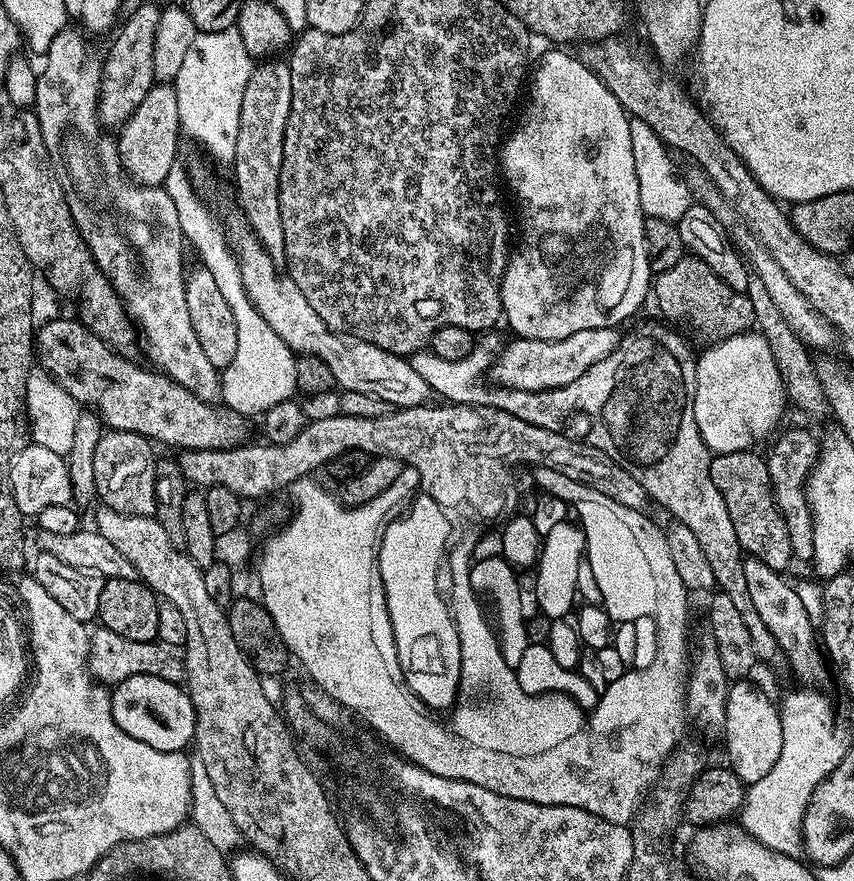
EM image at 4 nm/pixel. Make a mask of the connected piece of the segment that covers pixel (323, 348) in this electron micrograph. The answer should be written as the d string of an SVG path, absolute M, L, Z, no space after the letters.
M235 215L229 218L228 224L226 220L226 235L240 261L246 294L258 314L262 314L270 330L274 330L274 334L278 334L278 338L282 338L288 348L301 356L322 358L322 362L330 366L330 374L334 374L337 385L343 391L373 395L393 409L416 408L433 399L432 388L426 386L426 381L415 373L412 364L405 357L396 356L370 342L362 342L353 336L342 336L339 332L330 330L330 326L326 326L326 322L322 322L322 318L314 314L314 306L306 302L306 294L298 290L295 282L285 278L282 272L280 277L280 272L276 269L277 261L260 245L260 239L252 233L252 228L243 215Z

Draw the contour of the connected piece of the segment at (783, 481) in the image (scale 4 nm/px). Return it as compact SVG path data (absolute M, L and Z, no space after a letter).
M792 428L772 448L772 453L767 453L768 469L770 470L770 482L774 490L774 502L786 522L786 534L790 534L790 550L793 557L800 560L811 561L814 554L814 522L812 511L808 505L808 476L820 456L820 446L817 437L812 437L804 428Z

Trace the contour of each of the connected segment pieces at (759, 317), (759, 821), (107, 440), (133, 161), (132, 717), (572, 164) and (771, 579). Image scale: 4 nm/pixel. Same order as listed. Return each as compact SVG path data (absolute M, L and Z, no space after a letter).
M755 278L749 279L747 294L754 308L755 327L769 343L774 360L778 364L779 372L783 376L787 399L791 402L791 405L793 402L798 409L818 420L824 416L827 417L830 412L828 400L825 398L819 373L816 369L814 370L814 364L808 356L810 352L807 345L804 345L798 336L790 330L790 326L786 325L786 320L779 313L778 306L770 299L762 281Z
M782 752L778 762L774 762L774 766L770 769L770 774L766 774L766 778L754 782L747 789L746 807L742 812L744 830L772 852L780 852L784 856L799 857L804 846L804 835L802 834L804 815L810 806L814 790L818 790L818 786L826 777L828 775L825 774L824 768L808 768L808 760L800 760L800 768L792 768L792 752Z
M108 430L103 433L94 449L94 482L99 503L110 510L118 510L118 514L134 514L135 516L155 516L155 466L157 453L152 453L153 441L147 440L137 432L118 432Z
M157 82L153 84L150 94L142 98L138 110L134 110L123 128L119 129L122 166L136 183L159 188L170 170L177 167L176 151L180 148L180 140L182 141L182 133L178 118L178 94L171 83Z
M138 674L111 689L112 717L130 738L154 746L154 750L184 752L193 743L196 734L196 715L192 699L181 685L162 678Z
M556 50L560 52L544 52L540 56L540 61L535 64L530 72L530 84L532 80L532 89L528 92L528 105L524 108L524 117L520 120L520 125L513 130L512 133L507 133L506 139L503 141L502 147L498 152L498 168L502 173L503 183L506 185L508 183L508 188L512 191L512 196L516 199L516 204L520 207L520 245L515 245L514 251L508 257L508 265L504 271L504 277L502 278L502 286L500 287L500 297L502 298L502 306L504 311L502 313L503 319L508 320L508 324L513 328L515 335L522 340L561 340L562 338L570 338L570 334L578 334L578 330L590 330L591 328L614 328L623 325L623 320L628 320L640 307L644 304L644 299L649 299L650 296L650 285L654 280L654 273L650 262L648 261L648 255L646 254L646 238L644 237L644 222L645 215L642 210L642 202L638 198L638 174L634 174L634 150L630 147L630 126L632 125L632 120L630 119L627 112L625 112L624 107L618 102L618 98L614 98L614 94L610 94L610 90L605 86L605 84L600 81L599 76L584 63L583 60L577 58L575 55L572 56L570 53L566 52L568 50Z
M751 558L745 559L744 573L746 586L750 590L750 599L758 606L758 618L766 622L766 630L774 634L778 646L784 652L787 667L800 680L812 680L816 676L816 648L818 652L818 632L812 629L813 617L806 614L806 606L798 598L795 587L787 584L781 573L770 570L766 562L758 562Z

